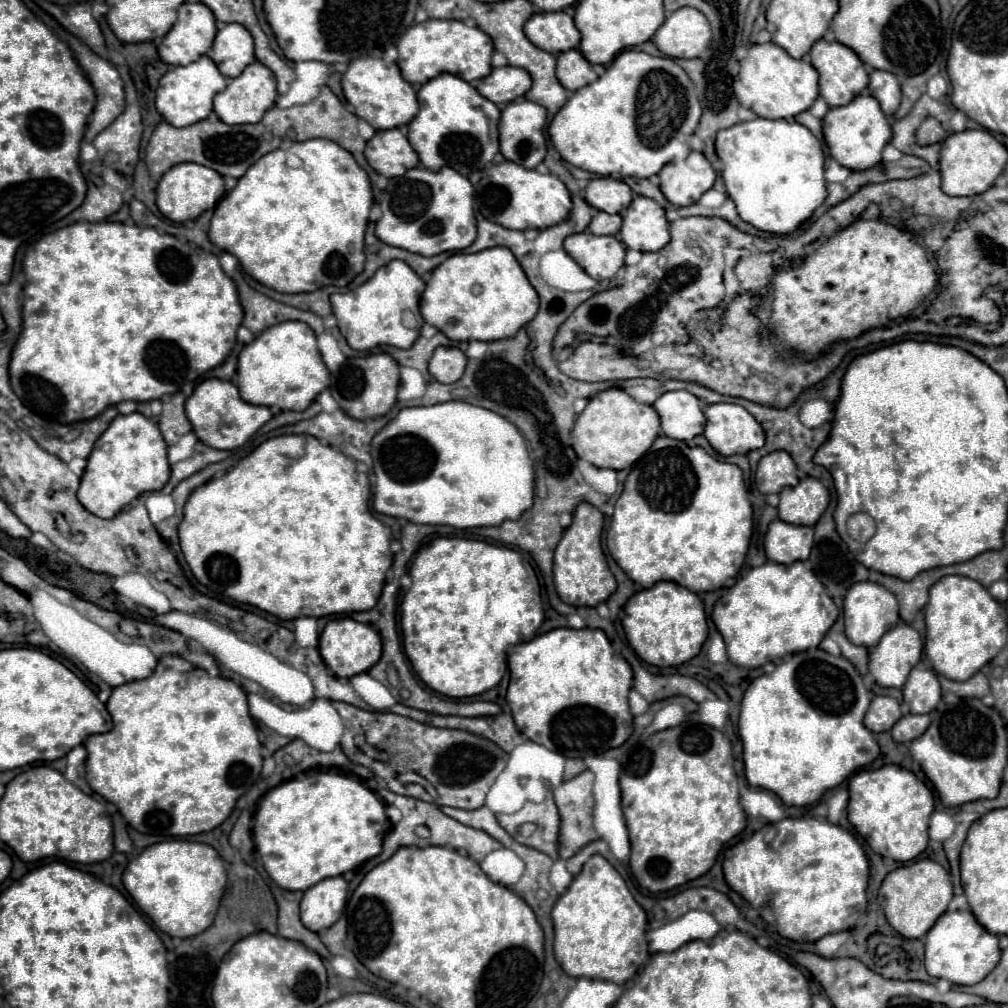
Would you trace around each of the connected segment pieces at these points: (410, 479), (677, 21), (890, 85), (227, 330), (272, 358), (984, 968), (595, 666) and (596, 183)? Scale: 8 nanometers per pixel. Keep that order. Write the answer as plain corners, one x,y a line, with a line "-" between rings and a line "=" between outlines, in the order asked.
446,401
430,407
402,409
384,429
374,435
370,441
370,455
374,459
376,473
372,507
384,515
404,517
412,523
468,529
518,519
532,507
534,463
528,455
522,433
502,415
466,401
=
682,7
670,13
652,37
654,45
672,59
698,57
710,45
710,39
710,23
694,7
=
872,71
868,91
872,97
878,99
886,117
892,117
900,105
900,85
892,73
886,71
=
102,221
102,223
72,223
56,229
34,245
28,247
24,257
26,267
26,287
23,288
22,335
18,337
10,355
10,385
20,401
38,417
54,423
76,423
98,417
106,407
118,405
120,401
152,401
162,399
168,393
176,393
184,383
196,381
206,371
224,363
228,353
236,343
236,331
242,323
244,311
238,299
234,281
222,271
216,255
206,253
188,241
180,241
174,235
158,233
154,227
140,227
136,224
=
284,321
262,331
240,351
233,382
250,405
304,411
330,385
330,373
316,347
314,331
302,321
=
946,911
926,935
924,965
932,977
942,977
956,985
976,985
998,965
998,961
998,935
988,933
970,911
=
560,627
542,633
508,655
510,685
506,701
512,709
518,731
530,741
562,753
564,757
600,755
608,749
620,747
632,735
632,713
628,707
628,693
632,689
632,669
622,655
614,653
608,637
600,629
570,629
=
594,177
584,189
584,199
590,207
606,213
620,213
632,201
632,189
614,177

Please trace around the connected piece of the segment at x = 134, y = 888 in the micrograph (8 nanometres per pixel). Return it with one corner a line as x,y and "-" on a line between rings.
162,841
146,847
128,863
122,881
136,905
168,935
194,937
214,921
226,887
226,867
218,851
196,841

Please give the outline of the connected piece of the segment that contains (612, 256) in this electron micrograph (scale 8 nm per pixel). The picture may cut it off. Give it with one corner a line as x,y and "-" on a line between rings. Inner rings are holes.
588,231
566,237
564,251
596,281
614,277
626,255
626,247
616,237
596,237

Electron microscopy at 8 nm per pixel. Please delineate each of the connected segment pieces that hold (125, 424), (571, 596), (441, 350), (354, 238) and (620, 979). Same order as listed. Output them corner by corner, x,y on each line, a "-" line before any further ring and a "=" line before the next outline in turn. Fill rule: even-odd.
142,413
118,415
106,433
94,443
80,481
78,501
96,517
112,519
122,507
146,491
160,491
170,477
166,441
158,425
=
582,501
576,511
572,525
564,529
564,535
554,549
554,585
560,599
576,607
596,607
616,591
616,579
608,569
600,537
604,527
604,515
590,503
=
438,347
430,359
430,375
442,383
454,383
466,369
466,355
458,347
=
308,139
260,157
216,205
208,237
238,257
244,271
256,281
280,293
308,293
326,285
346,287
364,267
364,231
370,207
370,179
354,157
330,139
=
594,855
586,861
580,875
574,877
572,885
566,889
564,895
558,897
556,905
552,907
552,921
554,921
554,955
556,961
564,967
570,977
590,977
590,979
604,979
618,985
624,985
628,979
636,975
636,971
646,965
648,961
648,943
646,943
646,913
634,901
630,889
626,887
622,875
602,857

